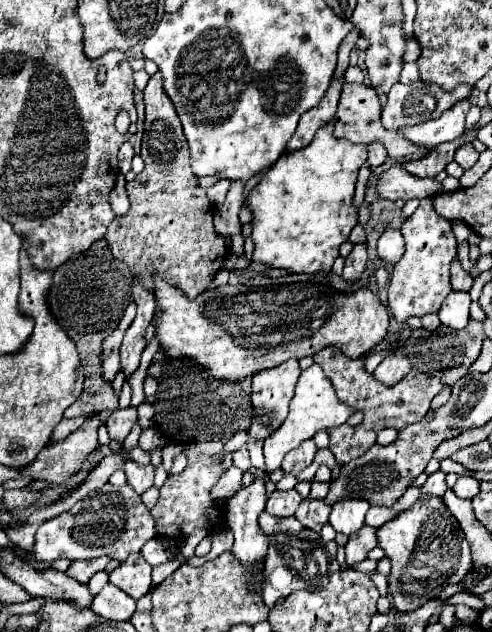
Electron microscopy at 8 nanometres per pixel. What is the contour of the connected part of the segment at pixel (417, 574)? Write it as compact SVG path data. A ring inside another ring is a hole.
M426 496L378 528L378 546L392 562L388 590L396 610L402 612L412 612L428 600L438 598L446 586L464 580L472 568L470 544L466 542L458 520L444 508L442 496Z

